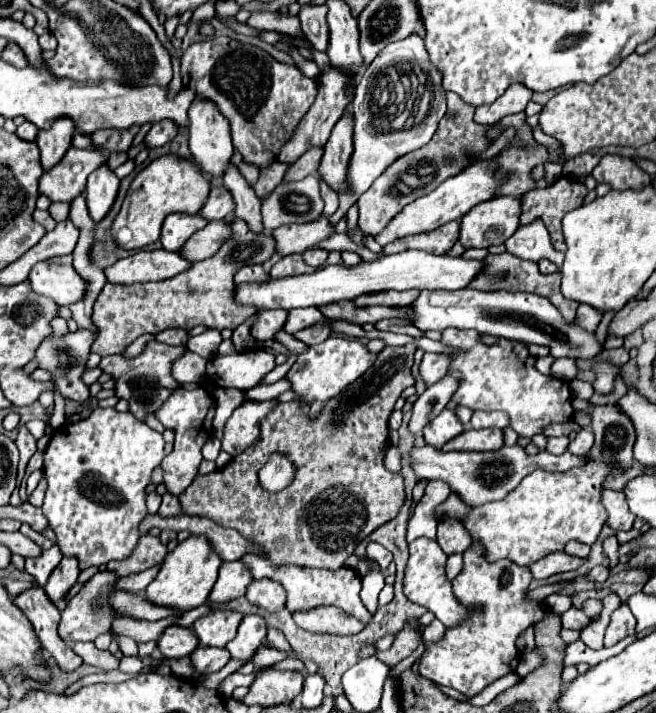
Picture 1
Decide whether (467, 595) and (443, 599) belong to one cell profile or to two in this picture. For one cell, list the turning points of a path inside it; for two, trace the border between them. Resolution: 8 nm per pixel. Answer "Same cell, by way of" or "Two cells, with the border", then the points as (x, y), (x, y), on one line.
Two cells, with the border (447, 628), (459, 625), (460, 621), (463, 621), (467, 614), (469, 614), (469, 610), (454, 597), (451, 582)

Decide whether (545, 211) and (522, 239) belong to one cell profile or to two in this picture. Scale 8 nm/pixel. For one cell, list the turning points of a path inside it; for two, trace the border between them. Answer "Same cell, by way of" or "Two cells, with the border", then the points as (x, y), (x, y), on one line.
Two cells, with the border (521, 224), (529, 225), (535, 220), (542, 221), (549, 231), (554, 249), (565, 253)

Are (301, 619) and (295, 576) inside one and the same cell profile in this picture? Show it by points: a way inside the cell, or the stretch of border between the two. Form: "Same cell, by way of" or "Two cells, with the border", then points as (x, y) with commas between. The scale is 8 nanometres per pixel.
Two cells, with the border (292, 614), (321, 606), (336, 606), (351, 616), (357, 617), (360, 621), (363, 621), (363, 624), (366, 624)

